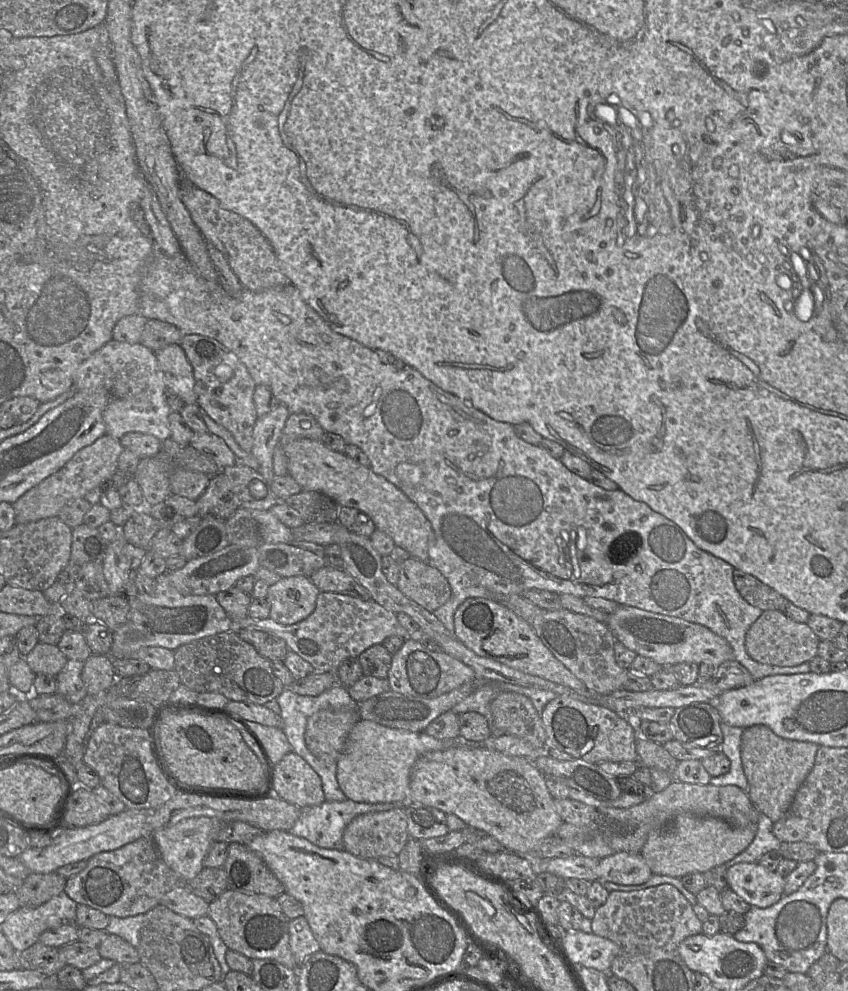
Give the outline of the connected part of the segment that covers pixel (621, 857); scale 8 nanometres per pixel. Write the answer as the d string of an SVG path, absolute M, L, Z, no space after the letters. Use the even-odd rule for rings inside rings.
M615 852L599 860L596 881L637 885L647 882L652 875L641 853Z

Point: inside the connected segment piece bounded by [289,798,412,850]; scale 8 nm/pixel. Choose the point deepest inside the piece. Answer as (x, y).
(323, 825)

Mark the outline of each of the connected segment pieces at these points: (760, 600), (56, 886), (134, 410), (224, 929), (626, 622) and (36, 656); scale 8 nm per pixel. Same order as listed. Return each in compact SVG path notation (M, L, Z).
M735 569L733 581L743 599L762 611L779 610L785 602L785 597L751 574Z
M56 872L30 873L19 887L10 890L15 892L20 907L34 908L64 891L66 880Z
M114 339L107 342L80 364L74 373L73 381L78 391L104 388L108 392L108 404L103 412L107 435L120 440L127 433L139 432L153 435L160 441L171 438L168 420L171 410L165 400L167 387L164 374L155 352L143 344L120 342Z
M227 889L209 903L208 916L215 922L218 935L228 949L251 960L272 959L289 969L298 970L289 944L290 920L282 912L276 898Z
M619 606L616 611L608 616L606 625L614 635L615 641L621 642L637 655L652 659L662 667L671 668L678 663L709 663L719 667L723 662L733 659L732 649L724 638L703 625L688 622L682 618L657 614L632 606Z
M38 642L33 650L25 656L26 662L35 674L57 676L68 659L57 645Z

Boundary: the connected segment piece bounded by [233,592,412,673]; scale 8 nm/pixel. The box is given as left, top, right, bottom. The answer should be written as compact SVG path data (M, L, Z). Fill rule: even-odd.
M320 592L313 613L301 622L283 625L271 618L254 619L247 616L233 620L234 629L260 630L283 639L290 651L309 662L318 672L334 672L348 658L359 658L369 647L383 642L391 636L405 640L412 635L398 621L397 615L374 600L362 600L334 592Z

